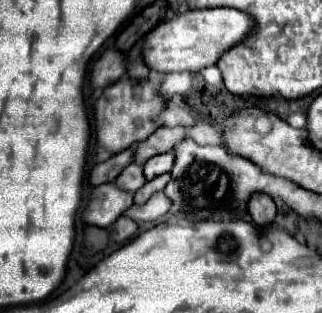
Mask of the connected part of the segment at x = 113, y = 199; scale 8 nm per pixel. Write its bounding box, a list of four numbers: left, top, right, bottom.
[82,182,134,228]

